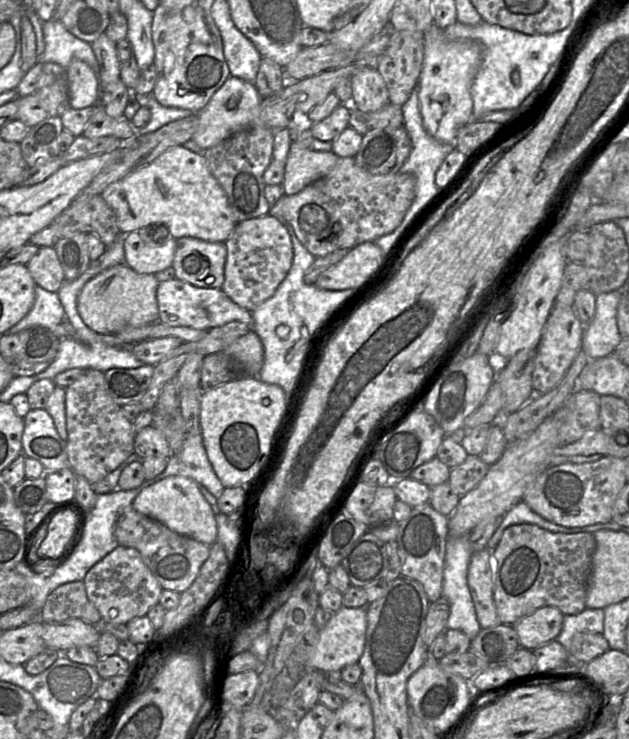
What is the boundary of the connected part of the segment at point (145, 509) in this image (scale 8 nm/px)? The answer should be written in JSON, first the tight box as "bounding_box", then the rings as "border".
{"bounding_box":[132,476,218,546],"border":[[[170,476],[143,488],[132,503],[133,508],[154,519],[174,532],[191,537],[198,542],[212,546],[217,542],[218,528],[211,505],[193,479],[184,476]]]}

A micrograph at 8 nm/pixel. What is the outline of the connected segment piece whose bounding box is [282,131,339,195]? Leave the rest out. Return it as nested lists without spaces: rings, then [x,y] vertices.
[[[292,131],[292,141],[285,163],[282,188],[285,195],[294,195],[314,181],[326,176],[339,157],[332,151],[303,148]]]

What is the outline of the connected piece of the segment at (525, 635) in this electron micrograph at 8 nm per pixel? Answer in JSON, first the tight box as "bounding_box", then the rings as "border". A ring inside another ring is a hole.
{"bounding_box":[507,606,565,650],"border":[[[543,606],[537,609],[532,614],[523,617],[515,624],[507,624],[507,625],[513,625],[518,636],[520,647],[526,648],[528,650],[535,650],[538,647],[547,644],[557,638],[557,636],[560,634],[562,630],[564,616],[565,615],[558,608],[554,606]]]}

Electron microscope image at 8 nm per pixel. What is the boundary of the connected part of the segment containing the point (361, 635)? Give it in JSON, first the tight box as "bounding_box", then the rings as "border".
{"bounding_box":[307,606,367,672],"border":[[[342,606],[333,613],[326,626],[319,631],[319,640],[307,661],[307,669],[321,672],[341,671],[358,663],[365,647],[367,630],[367,607],[347,608]]]}

